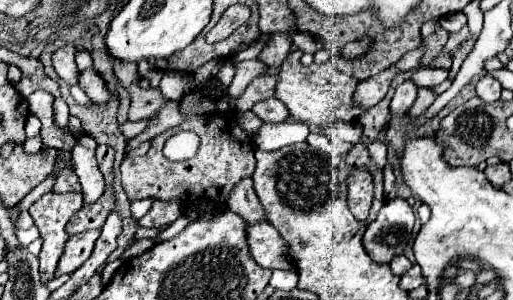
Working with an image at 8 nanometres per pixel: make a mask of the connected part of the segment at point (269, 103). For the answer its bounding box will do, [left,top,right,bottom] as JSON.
[252,98,290,122]

